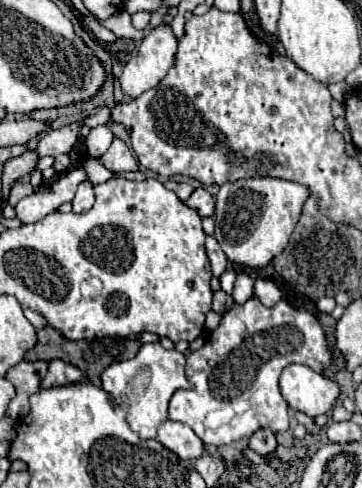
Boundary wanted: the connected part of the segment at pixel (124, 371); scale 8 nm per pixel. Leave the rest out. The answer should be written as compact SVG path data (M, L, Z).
M143 344L135 358L115 362L101 374L103 390L109 392L117 404L127 412L127 424L141 440L157 436L157 428L167 420L167 404L175 390L191 388L185 378L185 356L177 350L165 350L161 344Z

